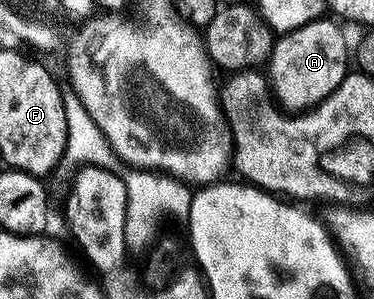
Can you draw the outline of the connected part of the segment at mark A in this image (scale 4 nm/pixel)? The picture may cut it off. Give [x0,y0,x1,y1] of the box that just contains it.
[268,17,348,113]

